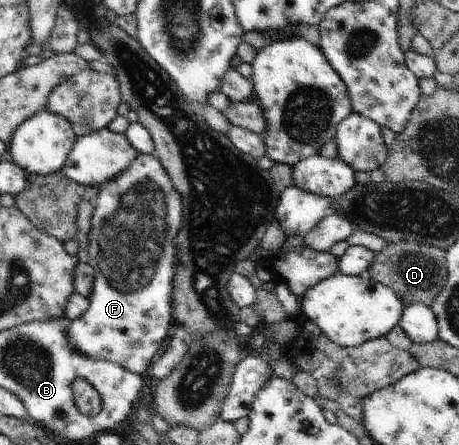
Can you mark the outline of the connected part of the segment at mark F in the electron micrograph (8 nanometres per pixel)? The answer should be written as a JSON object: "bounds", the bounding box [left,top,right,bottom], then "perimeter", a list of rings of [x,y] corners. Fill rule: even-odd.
{"bounds":[67,154,182,376],"perimeter":[[[140,154],[126,171],[100,186],[94,201],[87,261],[97,274],[88,309],[68,325],[67,340],[72,350],[93,360],[108,360],[141,376],[147,374],[152,361],[162,352],[174,323],[172,290],[177,249],[173,241],[182,219],[180,198],[161,161],[153,154]]]}

